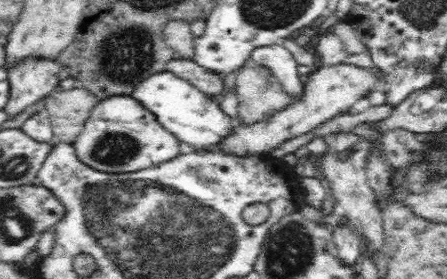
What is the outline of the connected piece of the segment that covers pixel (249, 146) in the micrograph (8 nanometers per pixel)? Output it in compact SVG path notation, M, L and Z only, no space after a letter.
M348 63L323 66L318 64L314 72L306 79L304 98L294 101L287 109L277 112L264 121L252 125L238 124L232 127L230 135L206 149L214 149L222 154L236 157L268 157L270 151L278 149L288 139L306 135L323 122L333 119L337 115L348 114L353 105L360 99L366 98L371 92L381 89L386 79L386 72L380 68L364 69L352 67Z

